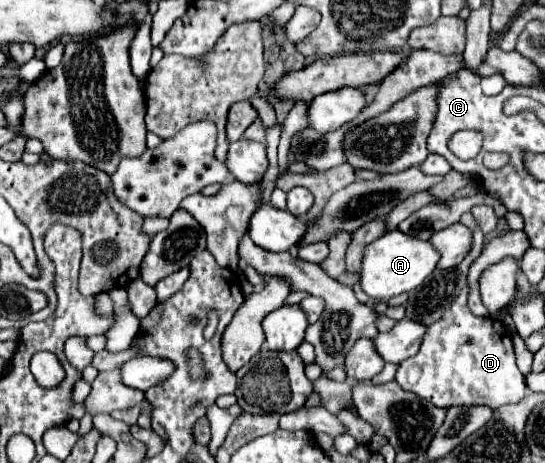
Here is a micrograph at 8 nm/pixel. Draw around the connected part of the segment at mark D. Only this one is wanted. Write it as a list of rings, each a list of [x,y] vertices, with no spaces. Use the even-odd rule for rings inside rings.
[[[469,286],[463,288],[453,306],[431,328],[427,328],[419,352],[399,364],[395,380],[403,390],[415,392],[443,408],[455,404],[487,404],[491,408],[515,404],[525,398],[527,384],[515,364],[511,334],[499,320],[471,314],[467,298]]]

